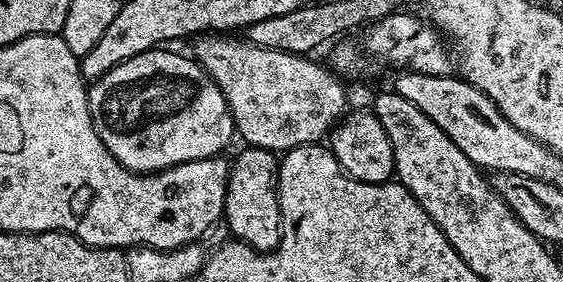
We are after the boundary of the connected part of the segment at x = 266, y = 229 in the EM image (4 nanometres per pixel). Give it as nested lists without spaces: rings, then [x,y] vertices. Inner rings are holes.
[[[243,148],[238,158],[233,158],[226,184],[224,199],[224,225],[230,228],[231,238],[243,241],[261,253],[271,253],[282,238],[282,216],[278,202],[279,158],[273,152],[260,148]]]

